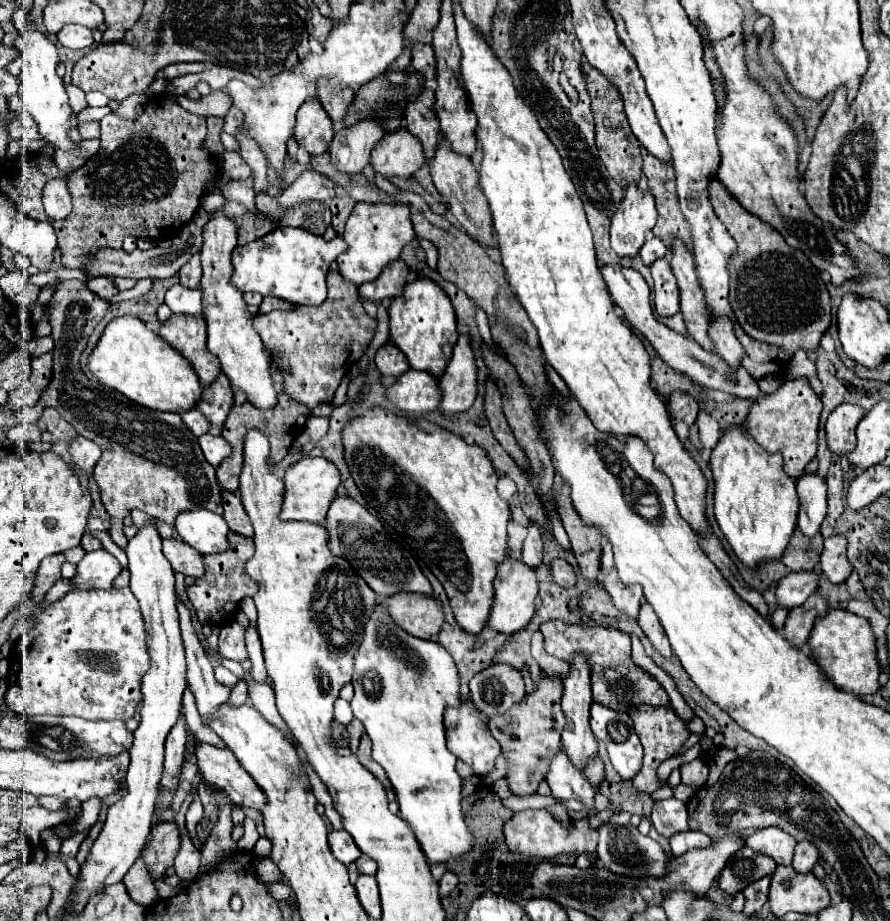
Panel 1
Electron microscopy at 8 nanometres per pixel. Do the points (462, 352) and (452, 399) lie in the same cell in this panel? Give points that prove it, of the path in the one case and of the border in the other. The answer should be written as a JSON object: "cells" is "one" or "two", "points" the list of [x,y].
{"cells":"one","points":[[458,376]]}

